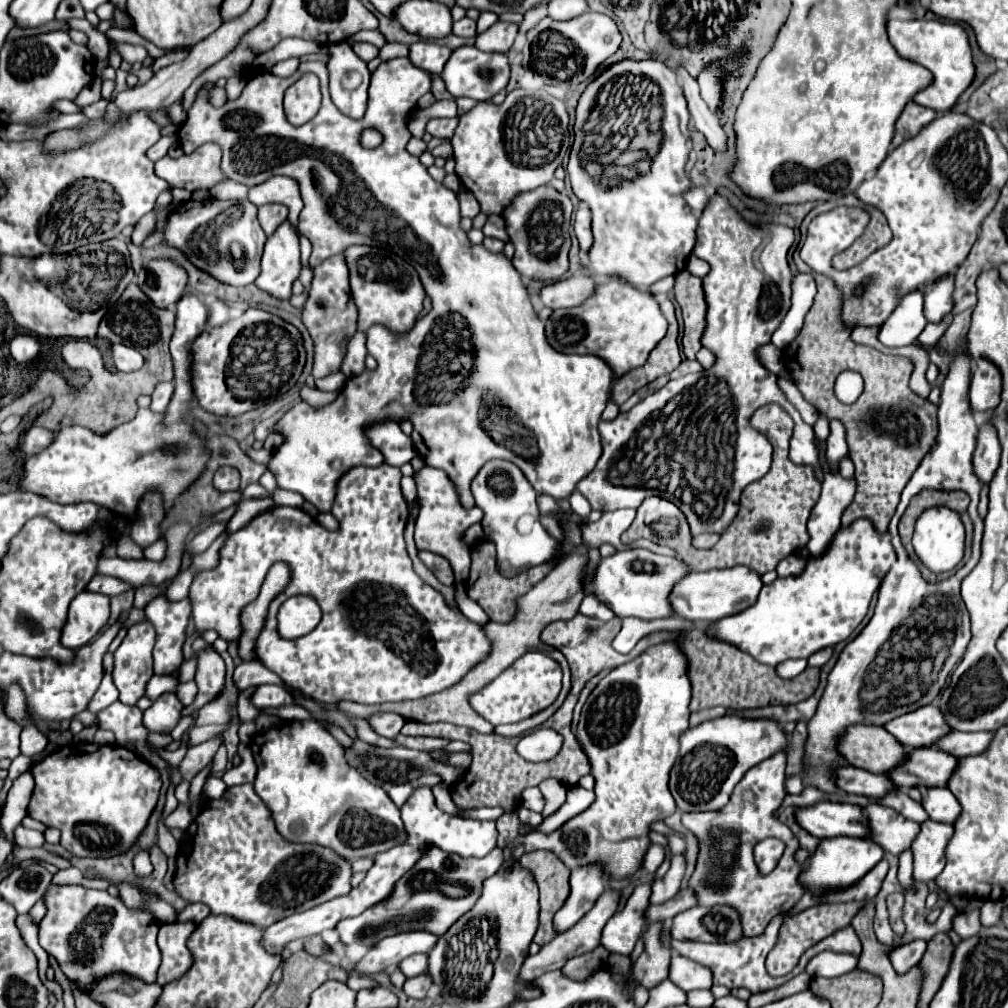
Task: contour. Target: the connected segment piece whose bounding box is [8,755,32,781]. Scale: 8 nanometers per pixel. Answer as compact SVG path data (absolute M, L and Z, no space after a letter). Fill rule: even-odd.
M20 755L18 759L14 759L12 761L12 765L10 765L10 769L8 769L8 777L10 777L12 781L14 781L14 779L18 779L24 771L28 771L28 769L30 769L30 765L32 765L30 757Z

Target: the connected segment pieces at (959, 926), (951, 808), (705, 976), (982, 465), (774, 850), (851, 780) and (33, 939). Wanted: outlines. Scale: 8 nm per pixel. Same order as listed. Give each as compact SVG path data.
M966 911L966 913L958 913L954 915L952 919L952 929L962 937L972 937L976 931L978 931L980 925L980 919L978 919L978 911Z
M928 787L922 795L922 807L932 821L954 823L960 815L960 803L946 787Z
M676 953L672 955L668 979L672 983L676 983L682 991L712 987L712 973L706 967L702 967L700 963L694 963L682 955L676 955Z
M984 423L978 433L978 445L974 451L972 471L982 485L988 485L1000 465L1000 441L994 431L994 425Z
M764 839L754 847L754 861L762 875L768 875L784 853L784 843L778 839Z
M838 767L838 787L844 793L866 795L866 797L884 797L894 783L886 775L874 775L856 767Z
M18 915L16 925L18 925L18 929L20 929L24 941L28 943L28 947L36 953L36 957L38 957L38 961L40 961L40 973L42 973L42 977L44 977L44 975L46 975L44 971L48 969L48 953L46 953L46 951L40 947L40 943L38 943L38 925L32 921L30 915Z

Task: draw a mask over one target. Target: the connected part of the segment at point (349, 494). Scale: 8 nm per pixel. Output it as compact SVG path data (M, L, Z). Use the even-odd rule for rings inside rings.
M388 463L372 469L354 467L346 471L338 481L331 509L332 515L340 521L338 531L324 529L316 519L294 507L274 507L266 511L266 515L256 515L244 525L244 531L236 531L228 537L220 549L218 567L196 575L190 587L196 629L214 629L222 639L236 641L240 635L236 613L258 597L268 569L274 563L284 561L290 567L290 583L270 603L268 623L262 637L256 641L256 655L290 689L298 689L304 697L326 705L336 705L340 701L374 705L422 699L456 685L474 665L490 655L490 639L478 623L472 623L462 613L448 609L450 605L446 599L414 573L402 535L408 519L408 503L402 497L400 479L400 469ZM292 595L312 595L322 607L322 621L304 637L282 639L276 629L276 613L278 607Z

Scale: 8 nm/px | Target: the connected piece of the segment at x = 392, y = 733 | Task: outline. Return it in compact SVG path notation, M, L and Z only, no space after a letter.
M378 713L378 715L370 717L372 729L378 735L386 737L386 739L396 739L396 735L400 733L400 729L402 729L404 723L406 721L400 715L394 715L394 713Z

